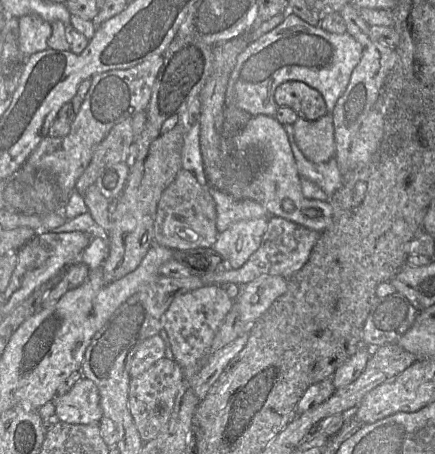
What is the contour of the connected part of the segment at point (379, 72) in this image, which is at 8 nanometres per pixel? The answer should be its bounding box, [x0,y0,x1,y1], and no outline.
[333,3,398,174]

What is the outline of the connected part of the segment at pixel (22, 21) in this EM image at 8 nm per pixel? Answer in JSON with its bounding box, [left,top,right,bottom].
[18,14,51,57]

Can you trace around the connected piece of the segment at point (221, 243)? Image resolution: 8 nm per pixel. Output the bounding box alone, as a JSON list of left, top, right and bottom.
[213,217,268,268]

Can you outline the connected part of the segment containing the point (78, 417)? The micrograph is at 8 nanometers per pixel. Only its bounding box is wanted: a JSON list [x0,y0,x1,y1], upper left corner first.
[54,376,103,424]

